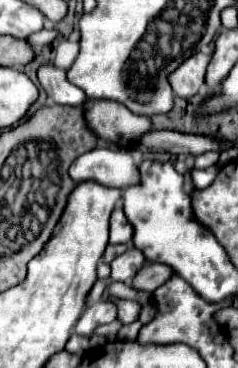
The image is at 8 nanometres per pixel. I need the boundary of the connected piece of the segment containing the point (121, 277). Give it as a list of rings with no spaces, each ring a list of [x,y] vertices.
[[[130,246],[128,252],[116,256],[116,260],[112,260],[112,264],[110,264],[112,266],[112,280],[128,284],[132,280],[132,276],[136,276],[136,272],[144,266],[144,260],[146,260],[144,254],[138,248]]]

